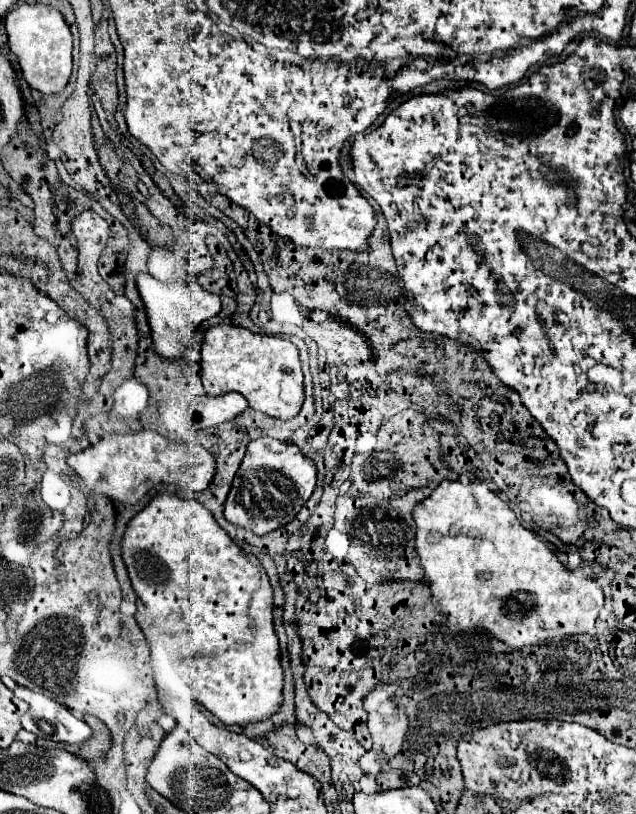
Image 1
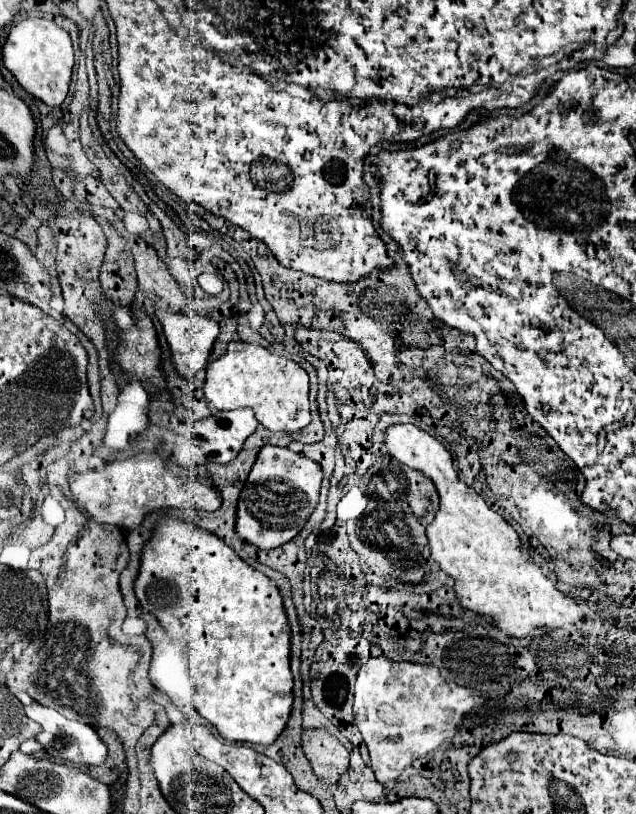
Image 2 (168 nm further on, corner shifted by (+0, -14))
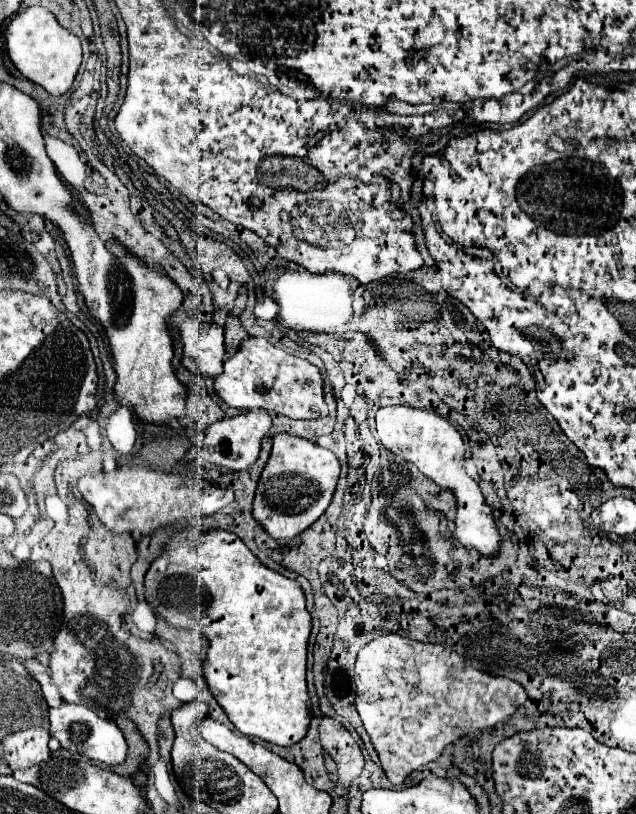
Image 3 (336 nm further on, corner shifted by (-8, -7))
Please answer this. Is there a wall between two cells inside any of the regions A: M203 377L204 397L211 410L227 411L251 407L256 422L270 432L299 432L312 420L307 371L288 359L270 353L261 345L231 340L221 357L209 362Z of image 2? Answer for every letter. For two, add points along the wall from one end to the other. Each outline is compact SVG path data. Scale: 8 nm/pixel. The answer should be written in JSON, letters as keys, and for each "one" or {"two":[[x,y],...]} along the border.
{"A":"one"}

